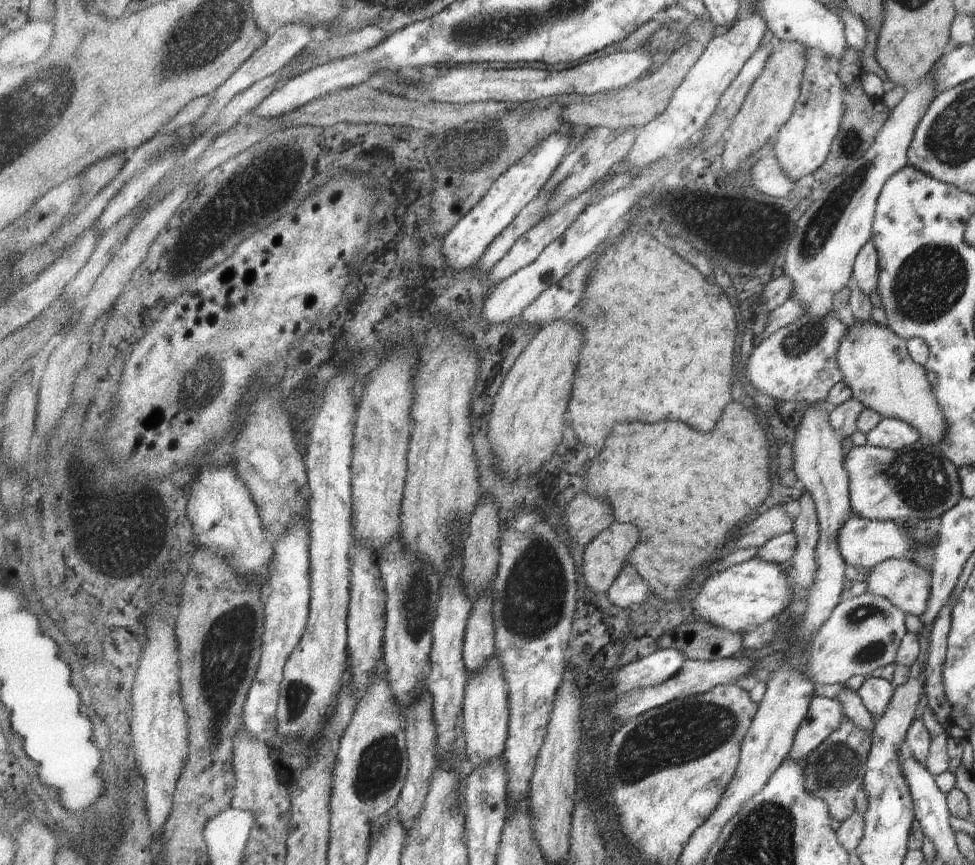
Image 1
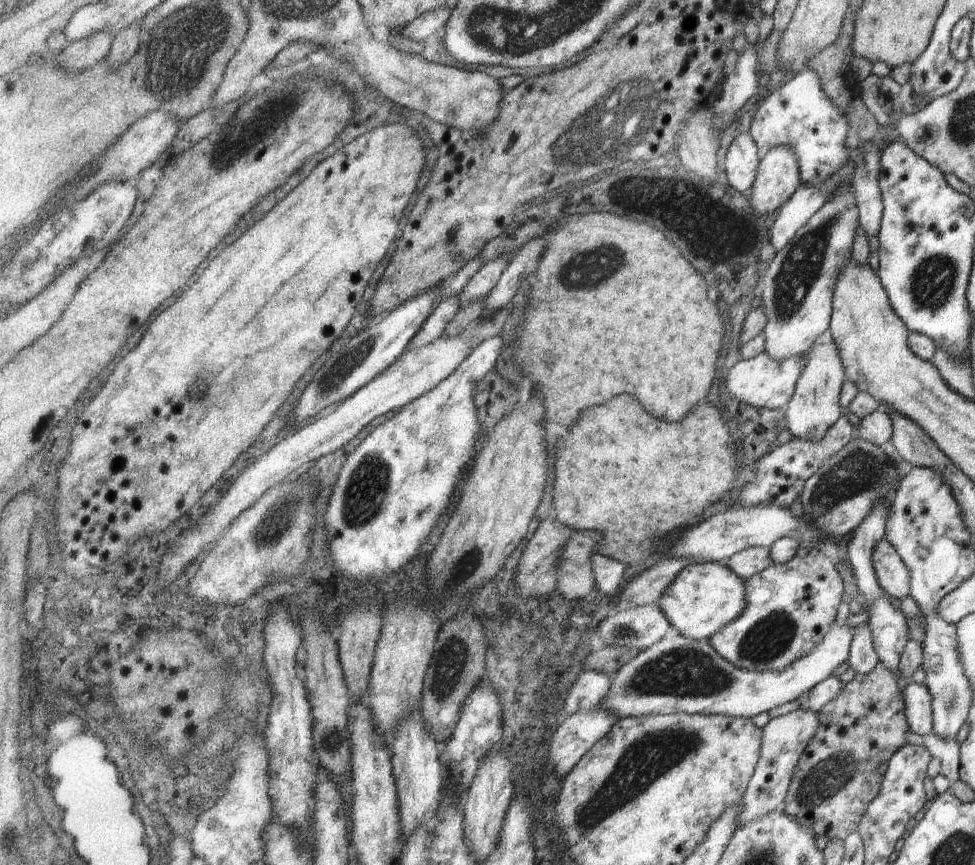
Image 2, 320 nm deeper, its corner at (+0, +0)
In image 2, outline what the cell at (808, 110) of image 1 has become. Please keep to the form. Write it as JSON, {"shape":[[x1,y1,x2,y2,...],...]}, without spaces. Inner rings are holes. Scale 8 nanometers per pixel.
{"shape":[[789,147,772,148,760,160,748,201,759,216,773,216,801,185,800,169,796,162,796,153]]}

